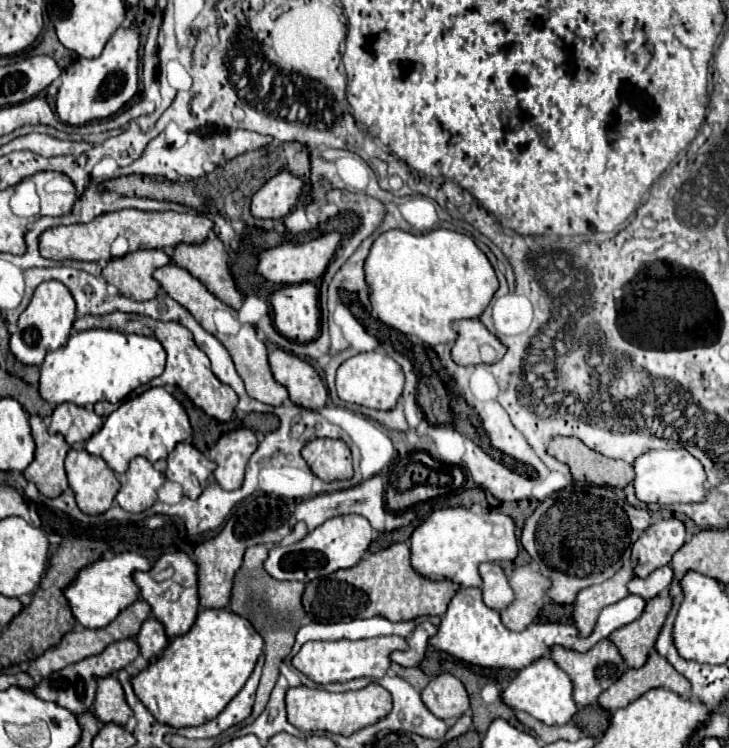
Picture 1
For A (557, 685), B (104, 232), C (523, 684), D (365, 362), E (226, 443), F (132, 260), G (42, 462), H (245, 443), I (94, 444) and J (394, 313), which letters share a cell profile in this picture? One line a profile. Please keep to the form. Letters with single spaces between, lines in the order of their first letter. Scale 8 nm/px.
A C
B
D
E H
F
G
I
J

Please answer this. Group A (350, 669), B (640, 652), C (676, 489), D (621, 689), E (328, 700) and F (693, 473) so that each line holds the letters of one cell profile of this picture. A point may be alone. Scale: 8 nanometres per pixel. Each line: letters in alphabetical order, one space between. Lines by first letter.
A
B
C F
D
E

